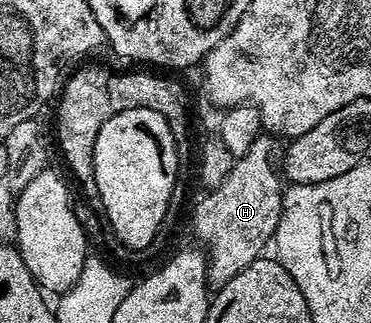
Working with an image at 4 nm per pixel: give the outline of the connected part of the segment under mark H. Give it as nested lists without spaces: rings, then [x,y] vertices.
[[[261,136],[258,140],[254,140],[254,144],[250,144],[250,148],[241,158],[235,159],[229,175],[222,184],[209,189],[204,194],[205,198],[193,208],[192,230],[196,233],[197,240],[201,242],[197,243],[206,251],[209,287],[219,288],[225,286],[230,280],[234,280],[234,276],[238,276],[242,268],[254,264],[254,260],[265,253],[264,245],[267,242],[269,245],[275,239],[285,191],[285,187],[280,186],[282,178],[277,170],[281,162],[281,143],[275,137]]]

